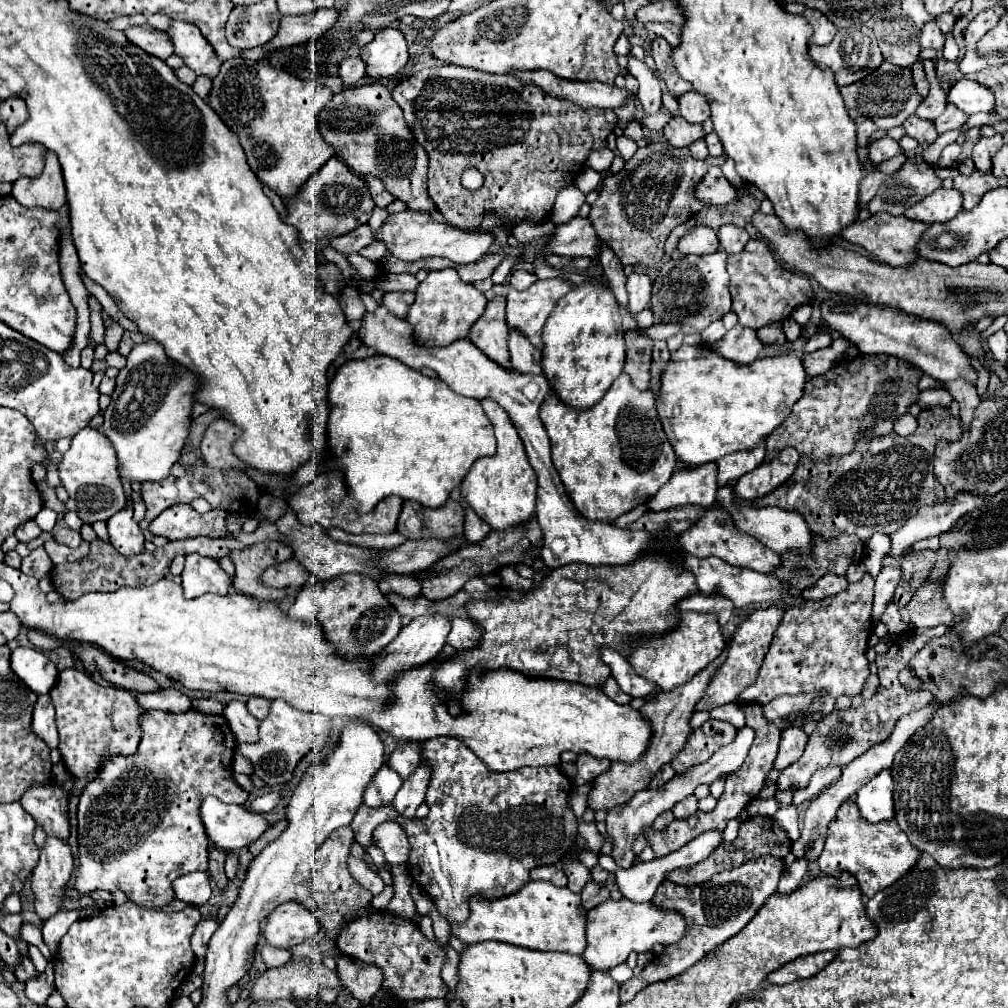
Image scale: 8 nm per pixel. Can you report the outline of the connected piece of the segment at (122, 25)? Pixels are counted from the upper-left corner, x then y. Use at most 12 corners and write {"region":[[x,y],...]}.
{"region":[[145,15],[119,17],[107,25],[113,29],[127,29],[131,25],[143,25]]}

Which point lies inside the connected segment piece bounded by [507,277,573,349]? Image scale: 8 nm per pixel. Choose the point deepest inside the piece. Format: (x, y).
(527, 311)

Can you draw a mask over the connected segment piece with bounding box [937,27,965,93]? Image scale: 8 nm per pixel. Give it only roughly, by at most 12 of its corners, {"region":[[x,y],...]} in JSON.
{"region":[[963,27],[961,47],[957,61],[937,59],[937,77],[945,93],[951,89],[955,79],[961,79],[959,61],[963,57]]}

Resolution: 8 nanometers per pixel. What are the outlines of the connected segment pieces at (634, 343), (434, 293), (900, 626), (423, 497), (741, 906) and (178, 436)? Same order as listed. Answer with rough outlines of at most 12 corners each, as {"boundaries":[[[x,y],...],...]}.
{"boundaries":[[[629,335],[623,373],[649,389],[653,341]],[[455,269],[431,271],[407,313],[415,341],[465,339],[487,299]],[[887,605],[881,621],[891,635],[899,635],[907,629],[901,621],[899,609]],[[405,363],[329,383],[331,467],[359,509],[439,509],[493,457],[477,399]],[[771,855],[705,885],[659,885],[653,901],[679,909],[687,937],[621,985],[629,1003],[737,935],[777,891]],[[143,341],[117,375],[103,435],[119,477],[163,481],[197,381]]]}

